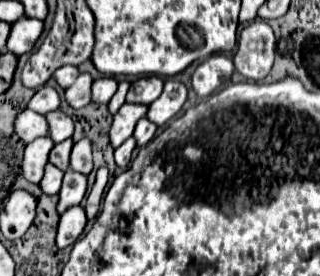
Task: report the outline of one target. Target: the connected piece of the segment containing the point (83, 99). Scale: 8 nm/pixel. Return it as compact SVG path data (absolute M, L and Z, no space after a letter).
M81 73L75 79L75 83L69 89L65 89L65 99L73 109L81 109L91 101L91 83L93 83L91 75Z

